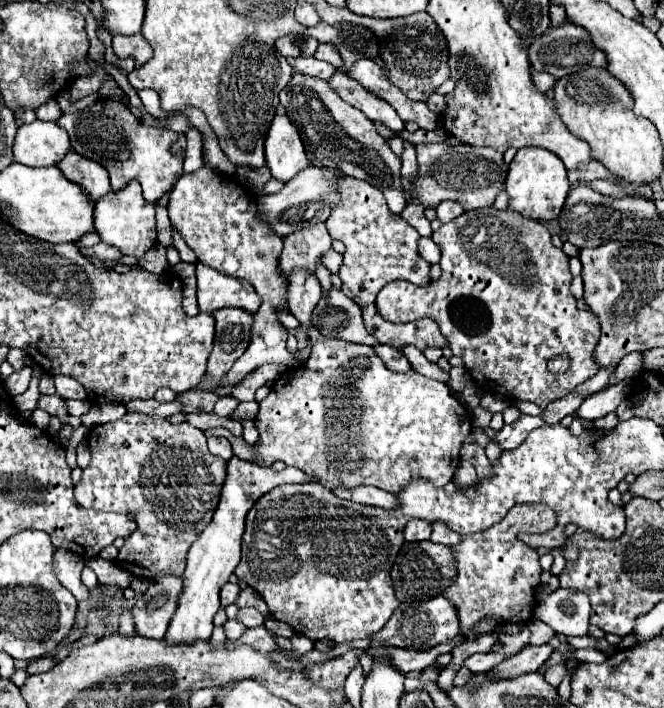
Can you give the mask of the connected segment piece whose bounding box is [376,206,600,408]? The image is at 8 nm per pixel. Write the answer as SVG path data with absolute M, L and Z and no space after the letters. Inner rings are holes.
M492 206L464 212L452 222L442 224L432 234L432 240L442 252L442 278L424 286L422 294L416 294L416 286L404 280L386 284L376 300L376 308L384 320L412 322L424 316L432 318L440 326L442 336L448 338L452 354L464 360L466 370L478 386L496 396L534 402L540 408L546 408L554 398L572 392L578 384L598 372L600 366L594 360L594 350L600 340L598 316L590 310L578 310L576 298L570 292L572 274L568 270L568 256L552 246L550 232L542 222L514 210L496 210ZM558 354L570 358L570 368L564 374L552 374L546 368L546 362Z

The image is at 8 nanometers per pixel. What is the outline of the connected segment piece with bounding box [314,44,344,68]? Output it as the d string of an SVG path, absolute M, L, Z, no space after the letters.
M320 44L320 46L318 46L318 50L316 50L316 54L314 54L314 58L324 60L324 62L332 64L334 68L338 68L338 66L342 66L342 64L344 64L344 62L342 62L342 58L340 58L340 54L338 54L338 50L336 50L332 44Z

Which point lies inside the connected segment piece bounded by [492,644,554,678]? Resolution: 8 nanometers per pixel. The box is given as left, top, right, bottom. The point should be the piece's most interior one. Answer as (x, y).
(530, 659)

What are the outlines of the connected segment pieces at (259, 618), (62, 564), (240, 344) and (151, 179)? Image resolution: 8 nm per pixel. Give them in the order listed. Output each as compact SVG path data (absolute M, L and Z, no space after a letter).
M242 608L238 612L236 620L240 620L248 628L256 628L256 626L262 626L264 624L264 616L256 608Z
M56 550L54 568L56 568L56 576L62 582L62 586L66 586L76 596L76 600L78 600L78 612L76 612L76 628L74 628L74 632L76 630L84 630L86 618L90 614L90 592L81 580L84 560L78 558L76 554L66 552L66 550Z
M222 308L214 312L216 338L214 350L208 358L208 374L220 378L230 366L246 352L250 344L250 328L254 322L252 314L240 308Z
M100 98L96 104L80 112L62 114L58 126L62 126L70 134L72 150L108 170L112 190L122 190L128 182L138 180L146 202L156 204L166 192L172 190L176 180L182 176L184 158L172 150L180 134L168 128L146 126L120 100Z

